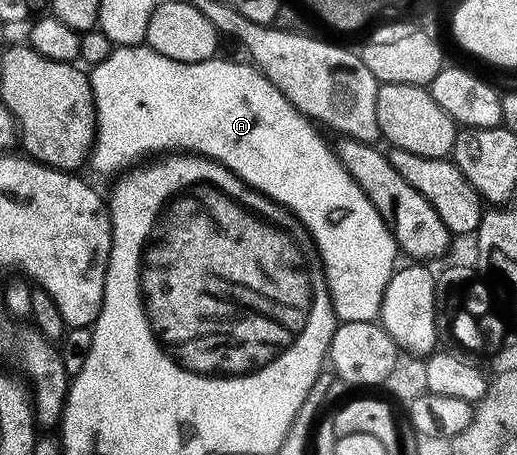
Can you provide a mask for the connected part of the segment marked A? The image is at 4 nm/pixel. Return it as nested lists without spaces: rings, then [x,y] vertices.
[[[147,44],[121,45],[113,48],[105,61],[95,62],[90,69],[90,80],[92,82],[92,94],[96,104],[96,143],[92,146],[90,154],[90,165],[93,165],[100,173],[112,173],[119,175],[129,167],[151,158],[153,155],[168,155],[173,151],[183,151],[189,155],[197,157],[206,157],[209,161],[219,161],[220,164],[241,177],[251,189],[256,189],[265,196],[271,196],[277,203],[286,203],[287,208],[295,212],[297,218],[300,218],[301,224],[307,229],[312,243],[316,247],[321,264],[324,266],[324,278],[328,283],[328,294],[332,299],[332,309],[341,322],[345,321],[376,321],[380,316],[382,307],[383,292],[386,291],[386,285],[398,262],[398,246],[396,240],[392,238],[392,232],[388,230],[388,225],[378,215],[374,203],[366,199],[362,187],[354,183],[354,179],[346,171],[346,167],[336,158],[335,148],[331,144],[320,138],[321,130],[309,118],[300,113],[290,102],[285,99],[270,83],[270,79],[265,77],[259,69],[251,64],[243,65],[240,61],[220,61],[213,59],[210,61],[199,61],[198,63],[182,63],[181,61],[171,61],[166,59],[166,55],[158,55],[158,51],[148,48]]]

